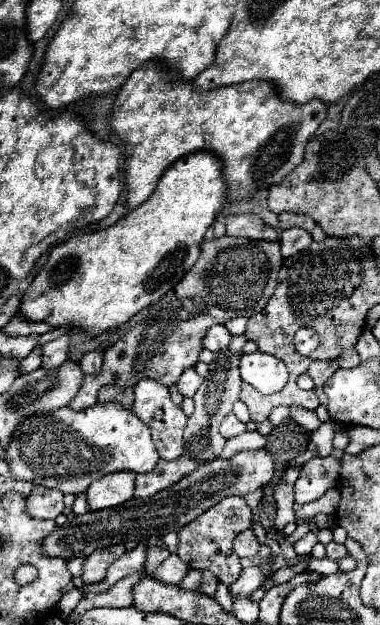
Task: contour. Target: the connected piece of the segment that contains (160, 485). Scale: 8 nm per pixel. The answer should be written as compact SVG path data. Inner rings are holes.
M177 458L177 460L159 460L157 468L149 474L137 474L135 478L135 496L137 498L147 498L153 496L169 486L173 486L175 482L179 482L183 476L191 474L193 468L199 468L203 462L191 460L191 458Z

